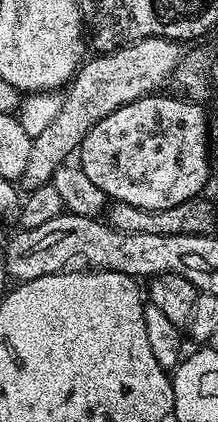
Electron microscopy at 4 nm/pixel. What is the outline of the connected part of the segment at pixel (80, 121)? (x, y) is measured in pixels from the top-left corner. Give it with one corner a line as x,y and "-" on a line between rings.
143,38
128,46
119,46
116,50
100,52
92,56
96,58
89,57
76,71
76,75
67,89
63,91
64,103
62,108
58,108
58,116
54,116
51,124
43,124
39,127
40,131
35,131
30,148
30,164
22,179
23,189
29,191
39,186
49,185
54,172
71,159
68,158
71,154
73,157
79,151
86,132
90,132
90,128
94,128
94,124
98,124
98,120
110,116
110,112
114,112
126,104
157,93
161,89
160,85
167,78
169,81
175,75
176,69
179,68
182,61
180,50
182,50
181,43
176,42
173,38

